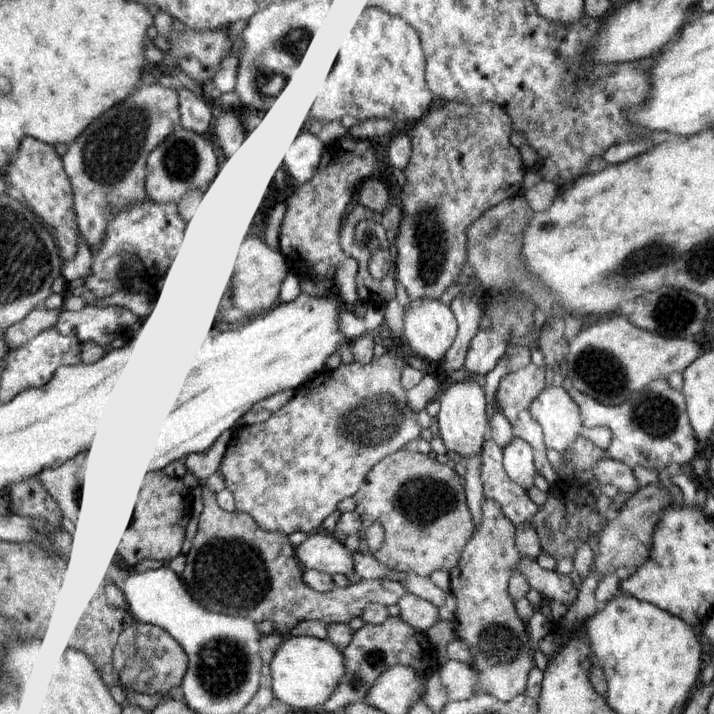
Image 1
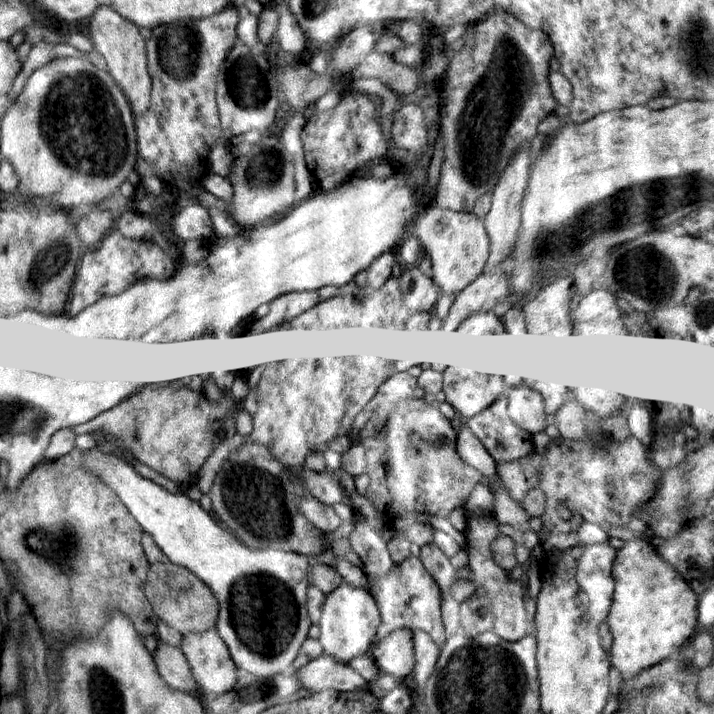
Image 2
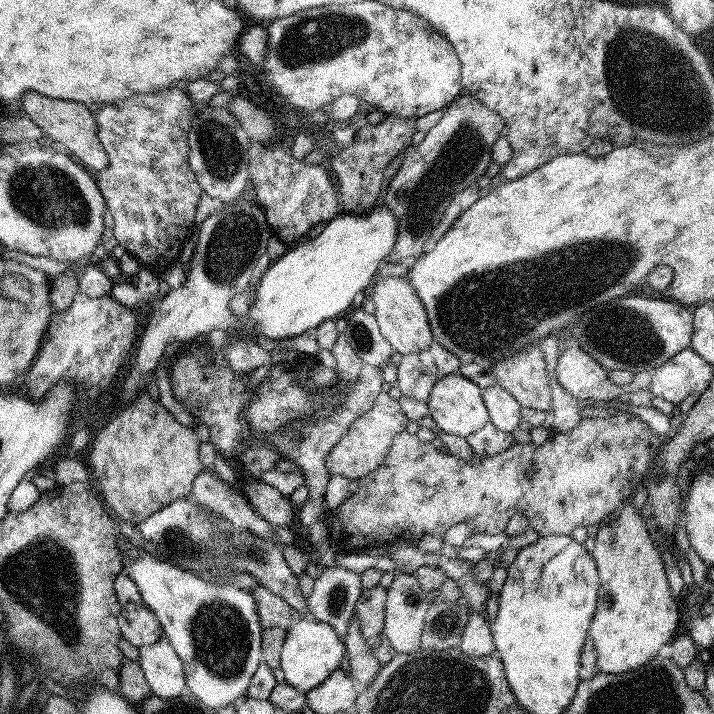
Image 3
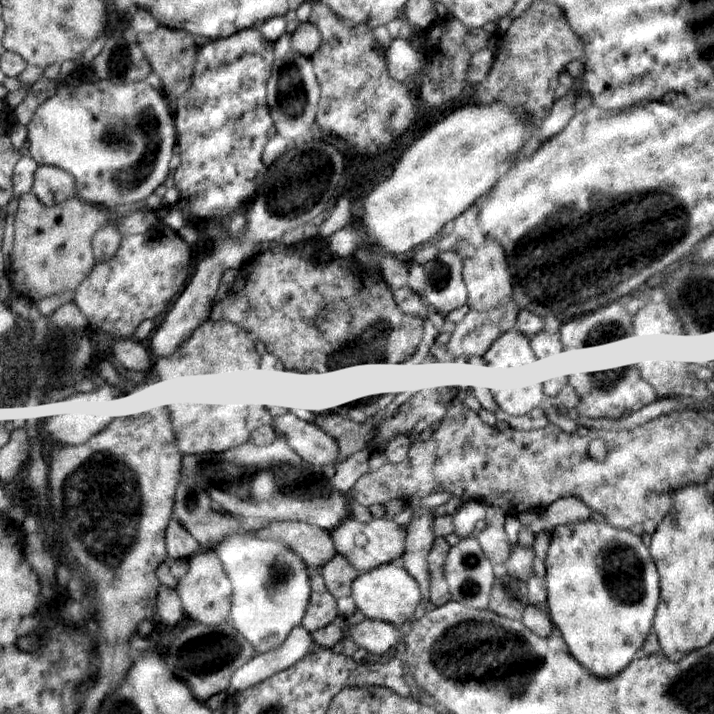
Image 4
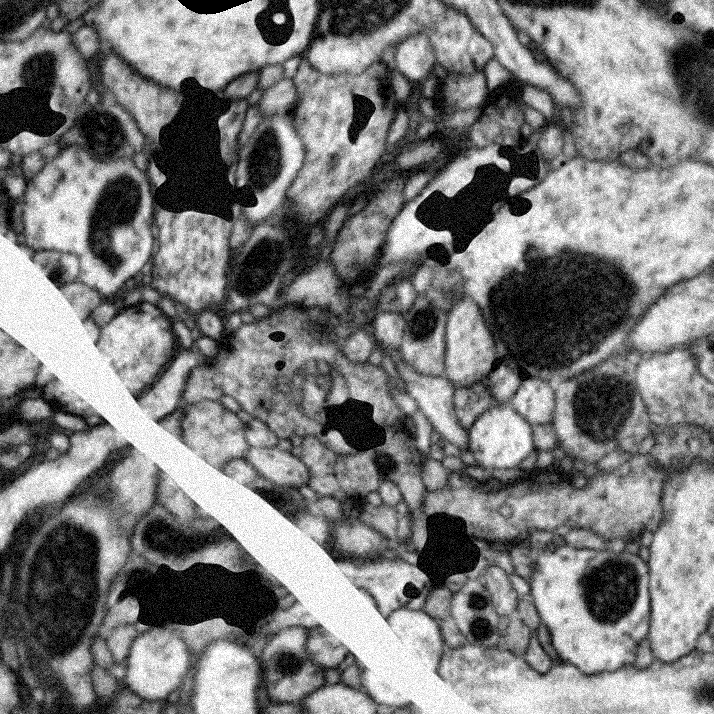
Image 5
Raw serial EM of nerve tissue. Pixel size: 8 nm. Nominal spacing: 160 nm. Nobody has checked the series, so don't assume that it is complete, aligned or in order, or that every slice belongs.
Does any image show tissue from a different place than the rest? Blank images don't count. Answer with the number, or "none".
none

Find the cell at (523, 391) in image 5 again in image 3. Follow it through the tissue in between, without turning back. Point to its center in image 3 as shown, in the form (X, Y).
(505, 410)

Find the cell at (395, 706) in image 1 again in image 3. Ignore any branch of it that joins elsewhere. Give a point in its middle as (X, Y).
(335, 694)

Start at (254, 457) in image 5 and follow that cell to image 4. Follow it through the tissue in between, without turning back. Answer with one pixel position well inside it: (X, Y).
(314, 445)

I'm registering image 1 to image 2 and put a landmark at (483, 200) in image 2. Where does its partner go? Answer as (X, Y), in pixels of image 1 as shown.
(448, 289)

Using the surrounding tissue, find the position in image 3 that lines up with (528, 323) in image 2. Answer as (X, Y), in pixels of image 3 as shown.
(493, 375)

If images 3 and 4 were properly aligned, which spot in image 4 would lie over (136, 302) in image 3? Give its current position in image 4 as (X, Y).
(186, 234)

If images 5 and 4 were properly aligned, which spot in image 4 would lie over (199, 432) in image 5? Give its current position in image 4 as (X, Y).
(213, 367)

